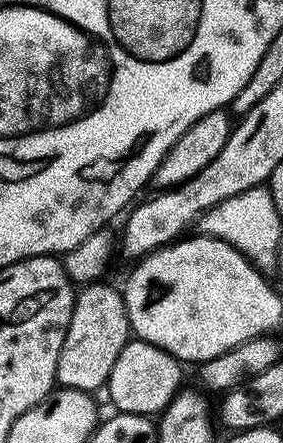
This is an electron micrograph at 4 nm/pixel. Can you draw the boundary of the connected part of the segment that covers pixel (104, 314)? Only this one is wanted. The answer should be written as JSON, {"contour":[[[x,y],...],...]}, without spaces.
{"contour":[[[104,284],[86,285],[79,290],[74,315],[70,319],[70,331],[66,335],[66,343],[62,343],[62,359],[58,359],[56,379],[59,388],[99,394],[99,389],[111,379],[112,372],[115,369],[117,372],[125,349],[133,340],[123,292]]]}

